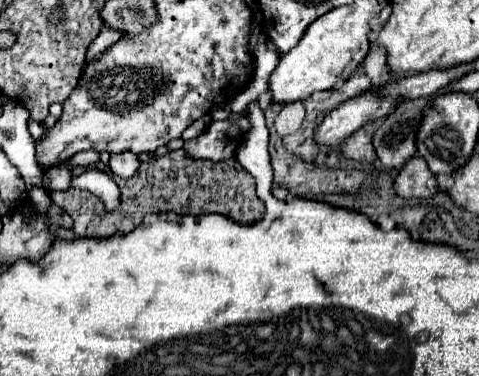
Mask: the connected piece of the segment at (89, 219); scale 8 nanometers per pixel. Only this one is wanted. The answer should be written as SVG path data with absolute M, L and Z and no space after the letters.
M183 149L165 153L163 157L155 159L153 163L141 163L137 173L129 179L113 179L119 189L121 189L121 203L117 209L107 211L99 197L95 197L89 191L83 189L67 189L67 191L53 191L51 201L59 205L67 215L73 219L73 233L77 237L111 237L115 233L131 233L147 213L167 213L173 211L177 215L209 215L209 213L219 213L225 215L237 223L255 223L263 217L265 205L259 201L255 195L255 181L253 177L241 167L237 159L225 159L225 161L205 161L205 159L189 159L185 157Z

